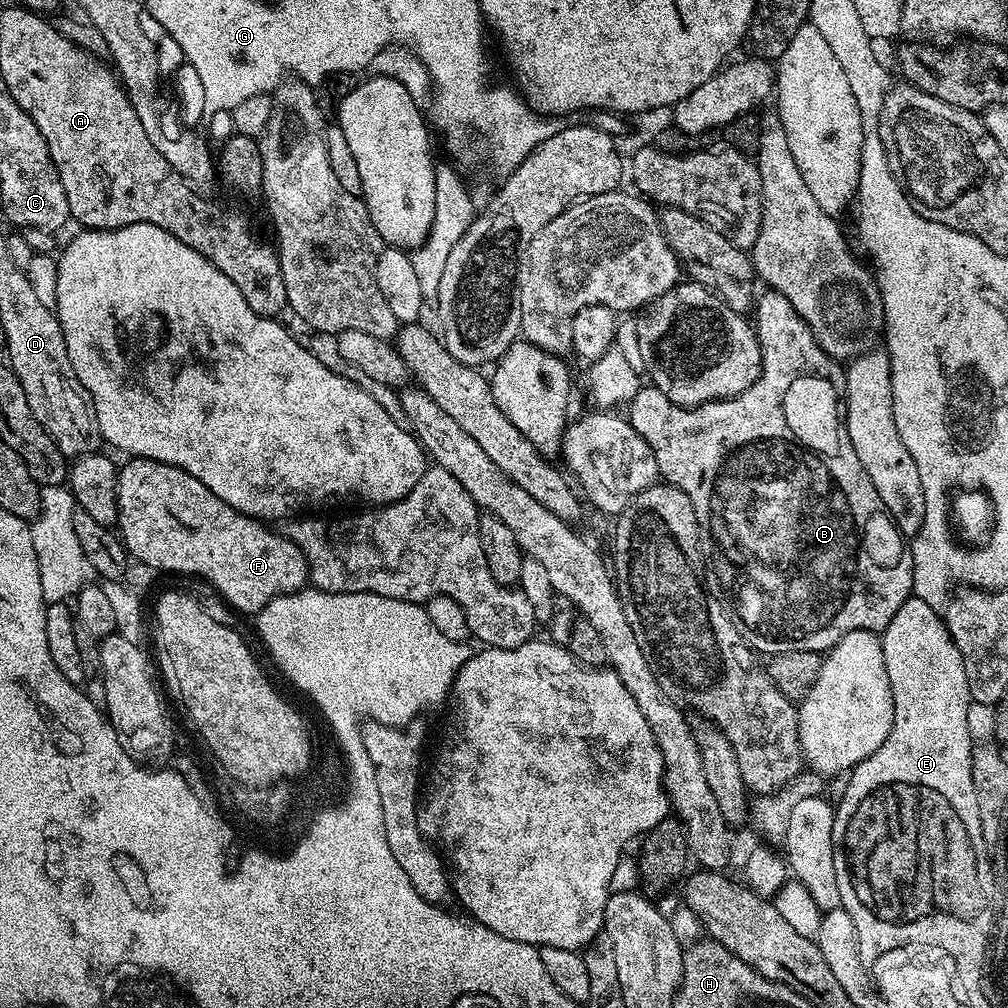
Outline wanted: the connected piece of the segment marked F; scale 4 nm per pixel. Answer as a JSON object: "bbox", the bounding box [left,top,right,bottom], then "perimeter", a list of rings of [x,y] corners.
{"bbox":[116,458,309,614],"perimeter":[[[132,458],[127,462],[129,464],[121,463],[116,472],[116,515],[118,517],[118,535],[133,561],[145,563],[146,566],[155,570],[165,568],[168,572],[197,572],[200,576],[208,576],[209,582],[217,588],[213,589],[240,614],[243,612],[249,612],[249,614],[261,612],[274,597],[299,592],[309,583],[308,563],[304,557],[304,552],[293,540],[288,539],[287,535],[280,533],[279,536],[278,533],[271,532],[268,529],[271,527],[265,526],[261,521],[253,520],[250,516],[243,516],[238,510],[234,510],[226,502],[222,502],[222,498],[218,498],[210,490],[206,490],[206,486],[202,486],[202,482],[198,482],[198,478],[186,474],[180,468],[163,464],[157,460]]]}

